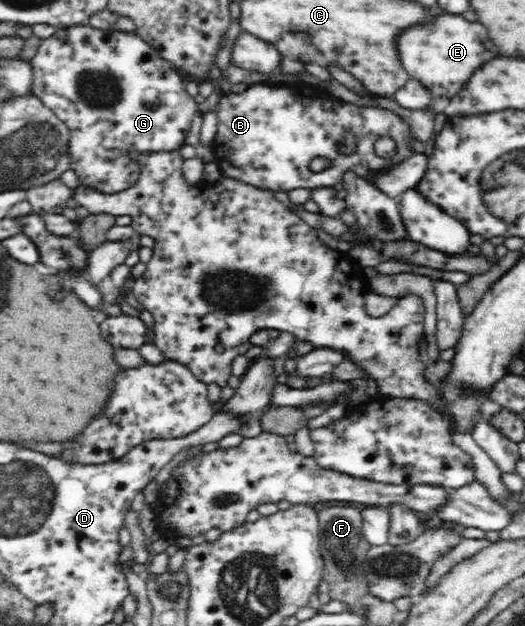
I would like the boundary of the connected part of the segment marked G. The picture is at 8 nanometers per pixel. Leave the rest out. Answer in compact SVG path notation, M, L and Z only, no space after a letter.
M88 24L82 26L70 26L70 28L58 27L58 30L47 39L42 39L37 54L31 59L33 68L32 93L36 95L48 108L55 112L55 115L70 129L70 140L68 142L68 154L70 155L70 166L78 175L84 186L94 188L102 194L117 194L122 190L127 190L134 184L140 176L140 166L132 157L132 152L170 152L179 150L184 145L184 139L190 130L192 118L197 109L197 103L186 91L186 84L180 74L176 73L176 68L170 62L158 55L152 46L142 40L135 32L106 32L99 28L92 28Z

